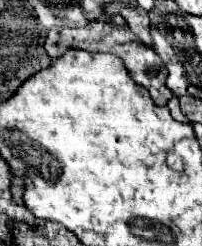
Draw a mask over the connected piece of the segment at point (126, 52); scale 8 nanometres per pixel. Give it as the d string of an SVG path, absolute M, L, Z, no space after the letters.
M113 17L111 23L107 19L95 21L95 23L89 23L87 27L79 27L79 29L51 29L49 35L47 35L47 41L45 41L47 55L51 59L57 59L67 49L85 49L85 51L107 51L107 53L115 53L125 63L125 69L127 69L127 73L131 73L131 79L135 83L143 85L151 93L151 97L153 97L153 101L157 105L167 105L167 101L173 97L173 93L165 85L167 67L163 65L163 61L159 61L159 55L151 47L143 45L131 33L131 29L127 29L127 25L125 25L125 21L121 17Z

